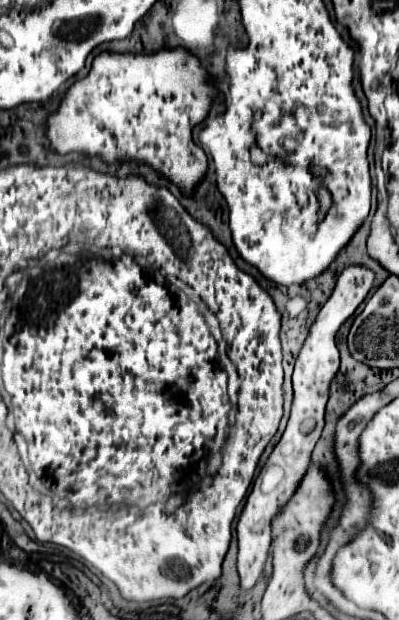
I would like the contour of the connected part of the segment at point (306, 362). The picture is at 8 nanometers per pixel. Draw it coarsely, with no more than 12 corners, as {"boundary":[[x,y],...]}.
{"boundary":[[351,264],[311,324],[293,370],[291,418],[239,516],[239,586],[251,590],[271,520],[311,466],[335,336],[375,274]]}

